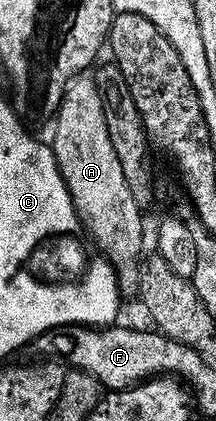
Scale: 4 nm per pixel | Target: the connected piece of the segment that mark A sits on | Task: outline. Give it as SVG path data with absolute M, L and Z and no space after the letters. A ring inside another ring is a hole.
M81 73L68 82L54 122L56 132L50 138L50 146L62 173L62 181L72 198L76 218L95 250L112 264L121 292L125 296L135 296L140 289L141 264L138 260L144 247L144 219L140 216L143 215L141 207L126 186L122 165L114 153L114 145L110 143L98 85L91 74Z

